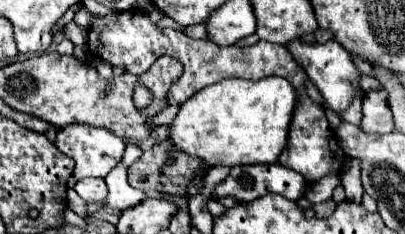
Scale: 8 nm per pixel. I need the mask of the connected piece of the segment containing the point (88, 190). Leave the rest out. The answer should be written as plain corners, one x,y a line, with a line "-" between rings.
81,179
77,181
75,191
87,203
105,203
107,199
107,185
103,179

